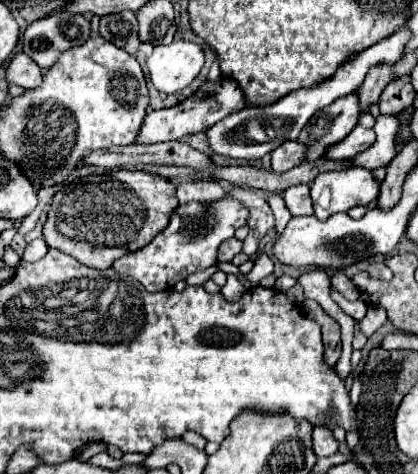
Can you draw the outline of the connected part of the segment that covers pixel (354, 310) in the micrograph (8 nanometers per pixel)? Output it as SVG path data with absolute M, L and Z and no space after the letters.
M331 287L330 294L332 299L341 307L341 309L351 316L355 321L360 321L367 312L367 305L361 301L353 301L353 303L350 303L348 300L346 300L338 291L334 290Z

